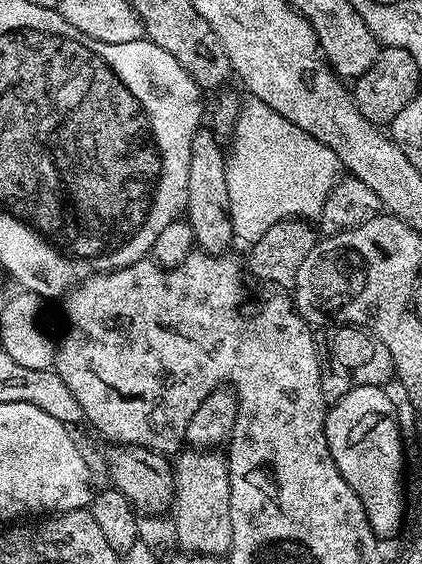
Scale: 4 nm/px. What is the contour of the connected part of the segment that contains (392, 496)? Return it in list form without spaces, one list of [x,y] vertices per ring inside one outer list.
[[[355,385],[352,391],[348,391],[348,395],[333,402],[326,411],[328,451],[340,475],[344,475],[344,483],[348,483],[348,487],[356,491],[360,503],[364,503],[372,531],[382,539],[392,536],[401,527],[402,516],[406,513],[406,505],[402,502],[402,468],[406,465],[406,453],[402,450],[402,433],[394,418],[394,405],[386,391],[380,385]]]

